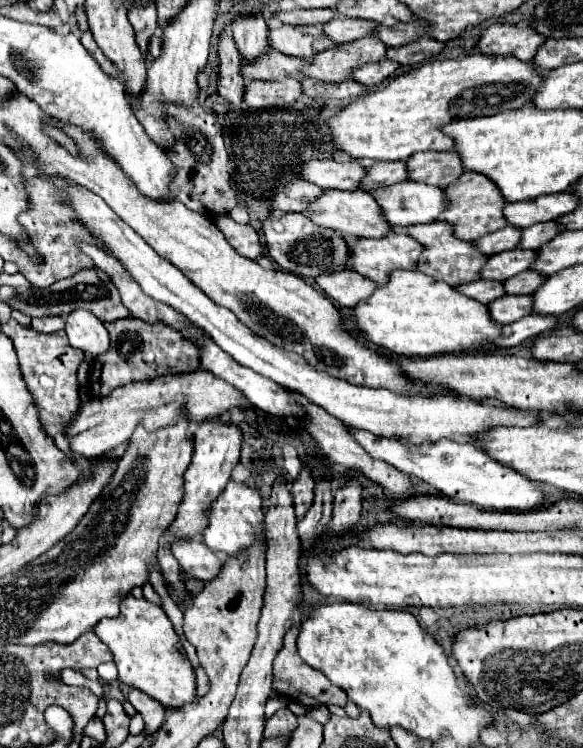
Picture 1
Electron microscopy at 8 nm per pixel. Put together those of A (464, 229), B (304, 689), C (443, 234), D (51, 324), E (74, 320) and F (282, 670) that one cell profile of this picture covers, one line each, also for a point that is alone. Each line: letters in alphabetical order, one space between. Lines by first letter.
A
B F
C
D
E

